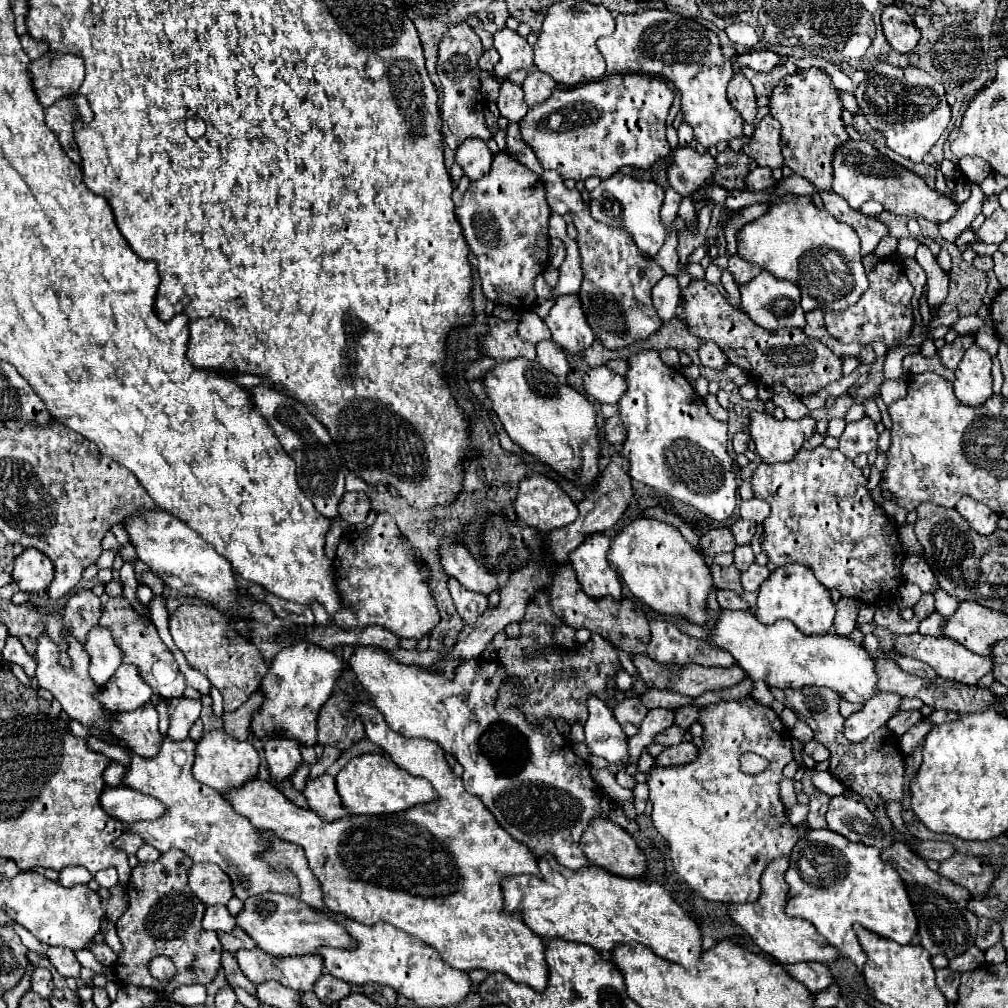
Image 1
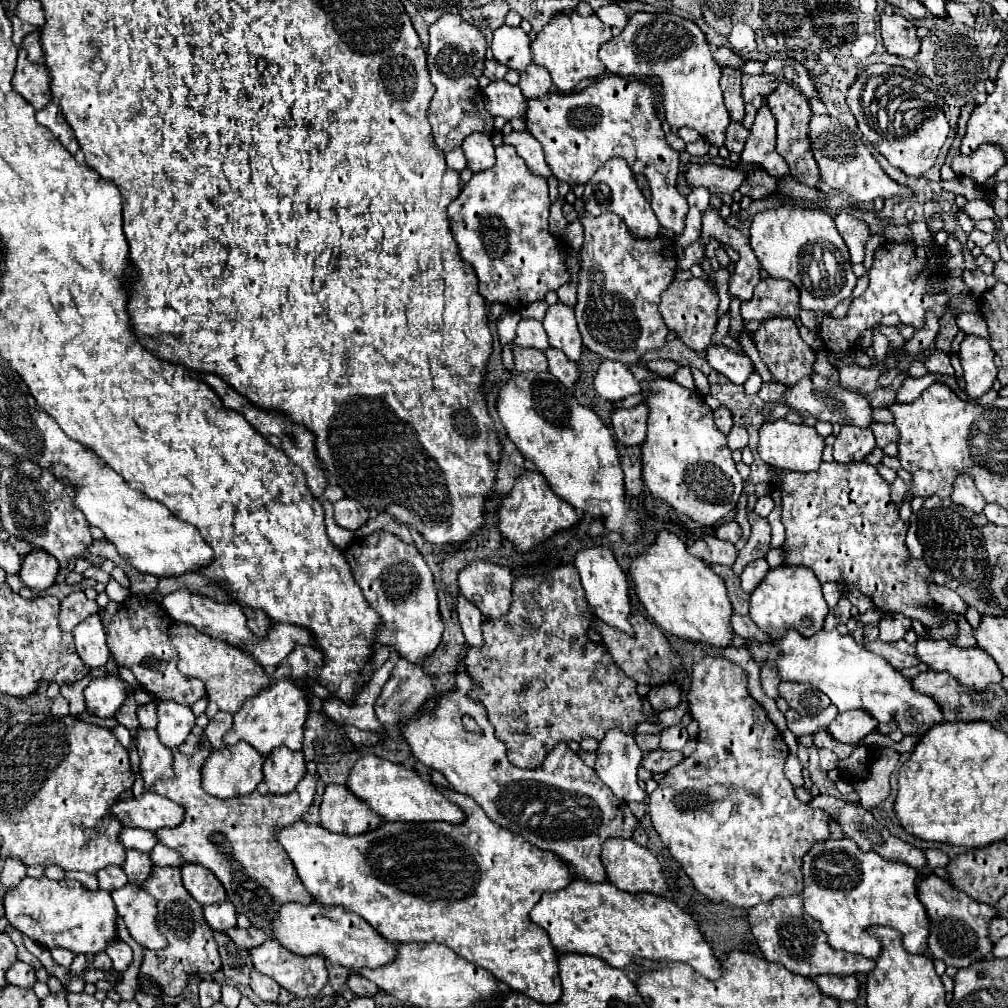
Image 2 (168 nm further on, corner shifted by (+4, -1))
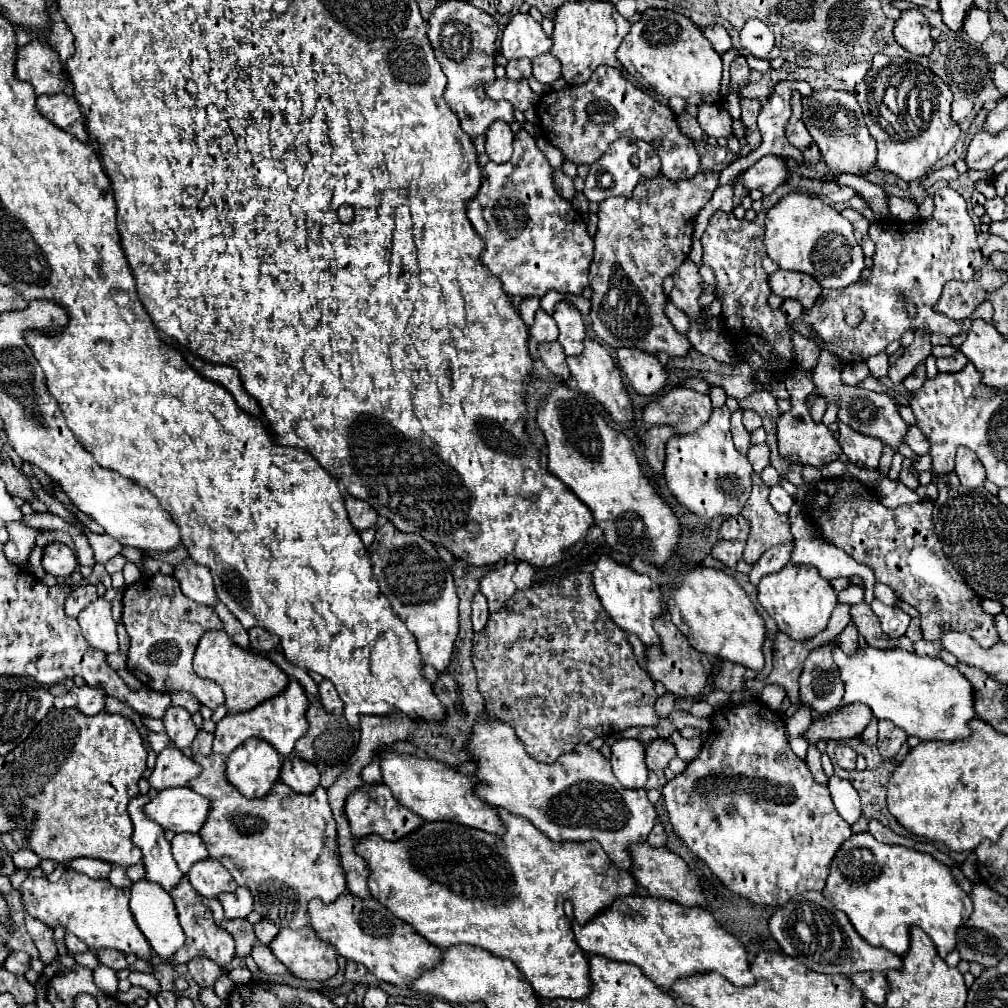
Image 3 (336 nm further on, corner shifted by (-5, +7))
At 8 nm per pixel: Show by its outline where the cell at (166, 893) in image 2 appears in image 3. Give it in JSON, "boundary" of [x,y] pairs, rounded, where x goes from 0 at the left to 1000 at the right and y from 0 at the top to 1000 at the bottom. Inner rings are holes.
{"boundary":[[[182,871],[180,877],[170,885],[170,891],[174,895],[174,901],[176,903],[178,916],[180,921],[184,923],[186,931],[188,931],[188,942],[186,940],[180,940],[176,946],[174,946],[174,956],[180,956],[180,954],[188,954],[189,950],[193,948],[205,948],[207,952],[211,952],[213,956],[217,956],[219,960],[227,958],[227,954],[231,952],[233,948],[233,935],[231,935],[231,929],[213,917],[211,909],[209,909],[209,903],[199,895],[199,889],[189,881],[188,873]]]}

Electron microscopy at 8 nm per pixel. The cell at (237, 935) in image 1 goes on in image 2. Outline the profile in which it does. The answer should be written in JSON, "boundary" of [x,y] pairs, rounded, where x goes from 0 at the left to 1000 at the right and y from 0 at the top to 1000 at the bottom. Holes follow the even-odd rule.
{"boundary":[[[248,919],[246,923],[240,923],[240,921],[228,921],[228,925],[224,925],[228,929],[228,933],[234,937],[234,938],[240,938],[240,940],[254,940],[258,937],[262,937],[262,933],[266,931],[266,927],[258,921],[252,921]]]}

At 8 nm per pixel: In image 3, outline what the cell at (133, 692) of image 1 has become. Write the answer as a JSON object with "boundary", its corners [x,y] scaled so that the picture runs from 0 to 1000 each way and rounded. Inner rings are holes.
{"boundary":[[[82,681],[82,683],[70,683],[70,687],[74,688],[74,702],[78,702],[78,706],[82,706],[84,710],[94,710],[102,704],[102,685],[98,683],[90,683],[90,681]]]}

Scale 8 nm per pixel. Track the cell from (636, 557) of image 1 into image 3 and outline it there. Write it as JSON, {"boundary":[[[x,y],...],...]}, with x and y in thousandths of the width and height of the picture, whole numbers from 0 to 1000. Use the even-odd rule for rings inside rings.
{"boundary":[[[684,562],[678,565],[678,571],[678,581],[668,585],[662,599],[668,619],[684,621],[684,627],[678,627],[684,639],[691,647],[711,651],[713,655],[723,655],[749,667],[757,665],[759,617],[737,587],[737,583],[729,577],[729,573],[717,569],[715,565],[699,562]]]}

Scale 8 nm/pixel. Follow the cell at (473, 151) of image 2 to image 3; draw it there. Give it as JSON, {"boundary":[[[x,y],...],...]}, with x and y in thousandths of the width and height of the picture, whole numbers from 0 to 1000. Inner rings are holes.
{"boundary":[[[489,121],[481,133],[483,137],[483,153],[487,161],[503,161],[509,153],[509,129],[503,121]]]}

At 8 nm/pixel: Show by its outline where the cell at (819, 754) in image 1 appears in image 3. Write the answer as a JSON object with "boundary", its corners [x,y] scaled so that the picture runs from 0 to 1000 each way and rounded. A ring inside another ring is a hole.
{"boundary":[[[832,738],[828,744],[828,756],[838,764],[846,764],[850,756],[850,746],[840,738]]]}

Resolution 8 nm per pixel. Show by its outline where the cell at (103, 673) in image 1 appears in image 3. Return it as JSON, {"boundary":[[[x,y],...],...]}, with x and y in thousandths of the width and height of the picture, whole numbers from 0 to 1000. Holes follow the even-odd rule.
{"boundary":[[[96,593],[94,597],[90,597],[86,603],[80,605],[78,613],[76,613],[80,627],[84,631],[84,635],[106,647],[114,647],[116,641],[116,619],[110,613],[110,597],[106,597],[104,593]]]}

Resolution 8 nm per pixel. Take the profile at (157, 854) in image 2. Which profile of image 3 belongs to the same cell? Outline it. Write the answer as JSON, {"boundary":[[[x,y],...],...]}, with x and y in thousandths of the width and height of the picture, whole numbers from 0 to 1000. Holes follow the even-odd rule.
{"boundary":[[[174,827],[170,839],[172,839],[172,851],[184,867],[188,865],[188,861],[193,855],[207,851],[207,845],[205,845],[203,837],[199,839],[199,829],[197,827]]]}

